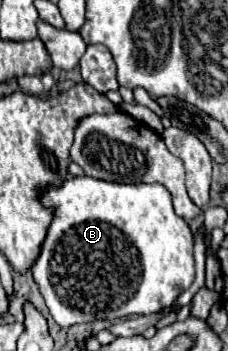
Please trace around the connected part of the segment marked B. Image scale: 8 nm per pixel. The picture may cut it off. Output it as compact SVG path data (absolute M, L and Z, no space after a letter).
M83 175L67 179L59 189L47 187L41 201L47 207L53 205L57 211L47 231L47 239L41 245L41 255L31 271L53 319L61 327L95 321L97 311L99 319L111 321L127 315L157 313L161 307L169 307L169 303L193 283L193 233L189 225L175 215L171 195L163 185L123 185Z

